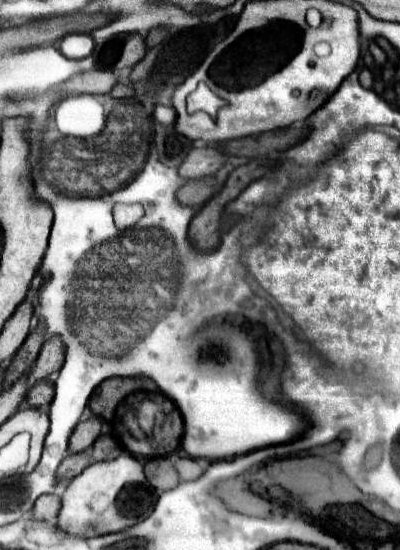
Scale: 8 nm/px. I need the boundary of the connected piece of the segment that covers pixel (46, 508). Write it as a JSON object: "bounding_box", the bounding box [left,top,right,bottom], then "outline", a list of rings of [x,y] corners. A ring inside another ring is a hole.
{"bounding_box":[34,495,62,519],"outline":[[[42,495],[38,497],[34,505],[34,517],[36,519],[54,519],[58,515],[58,509],[62,505],[62,499],[58,495]]]}

